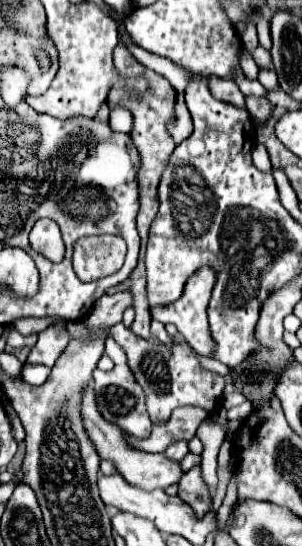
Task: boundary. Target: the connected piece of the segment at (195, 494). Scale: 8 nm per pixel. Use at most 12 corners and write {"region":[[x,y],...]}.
{"region":[[200,465],[180,479],[180,499],[196,515],[212,505]]}

